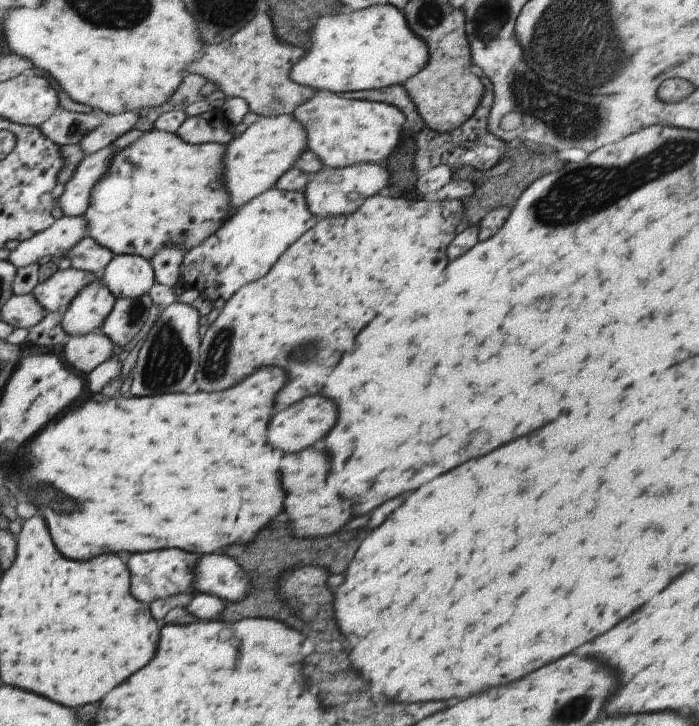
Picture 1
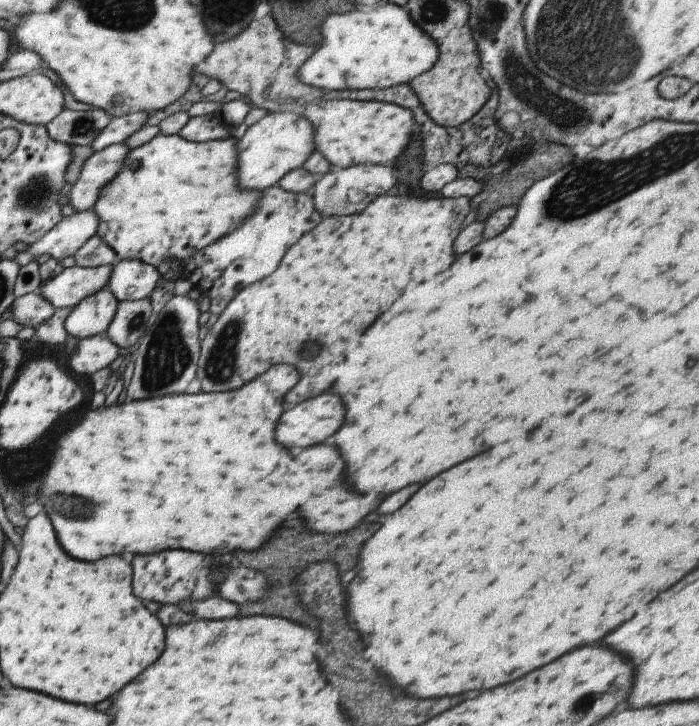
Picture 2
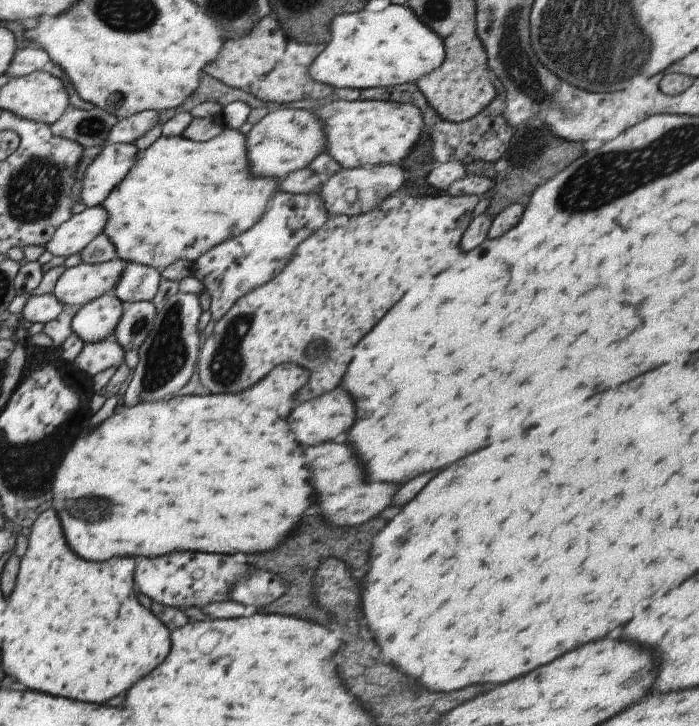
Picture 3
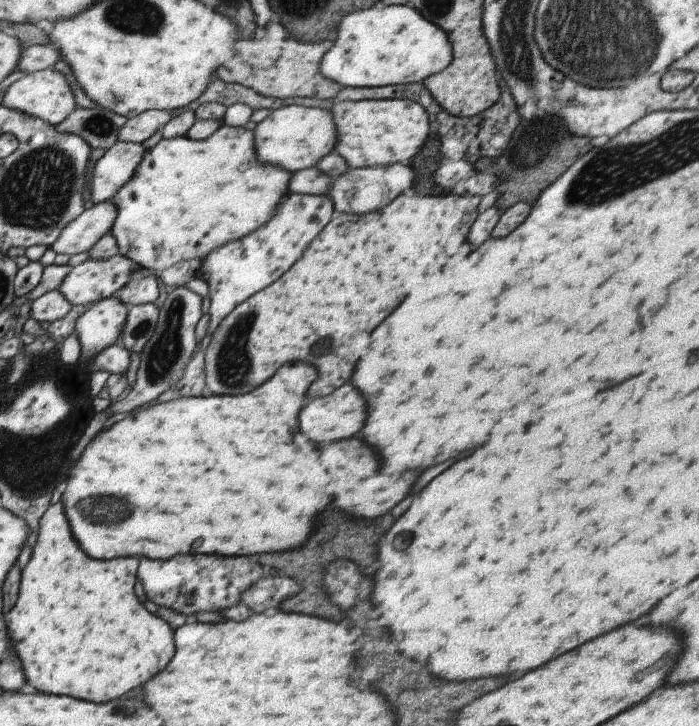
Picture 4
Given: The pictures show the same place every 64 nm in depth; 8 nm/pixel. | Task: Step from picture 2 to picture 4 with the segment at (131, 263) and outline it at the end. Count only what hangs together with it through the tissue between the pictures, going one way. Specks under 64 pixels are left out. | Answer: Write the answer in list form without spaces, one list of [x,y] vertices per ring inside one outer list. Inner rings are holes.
[[[135,268],[131,280],[121,288],[119,292],[119,300],[125,306],[143,306],[143,304],[153,304],[155,298],[159,296],[157,292],[157,284],[155,278],[157,276],[143,276],[137,272],[139,268]]]

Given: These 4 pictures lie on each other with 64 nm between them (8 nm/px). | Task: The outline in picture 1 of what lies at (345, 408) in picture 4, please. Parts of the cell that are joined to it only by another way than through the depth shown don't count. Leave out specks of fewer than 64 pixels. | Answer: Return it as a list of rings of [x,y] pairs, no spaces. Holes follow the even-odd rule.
[[[319,394],[307,396],[301,402],[273,414],[273,418],[267,426],[267,440],[275,448],[281,448],[281,452],[299,452],[303,448],[313,446],[317,440],[321,440],[335,424],[335,418],[337,418],[337,408],[331,400],[327,400]]]

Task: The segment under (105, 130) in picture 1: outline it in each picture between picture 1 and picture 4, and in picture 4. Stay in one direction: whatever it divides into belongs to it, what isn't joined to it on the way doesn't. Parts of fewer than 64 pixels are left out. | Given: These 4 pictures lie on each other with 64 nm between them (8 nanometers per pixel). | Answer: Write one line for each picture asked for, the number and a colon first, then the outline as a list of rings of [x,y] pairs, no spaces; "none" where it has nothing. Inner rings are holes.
2: [[[135,112],[129,116],[121,116],[121,118],[111,118],[105,130],[101,130],[101,134],[95,136],[91,148],[99,152],[111,144],[123,144],[133,132],[137,132],[139,128],[147,124],[147,118],[149,118],[149,112]]]
3: [[[155,110],[139,112],[135,116],[129,116],[125,120],[119,120],[109,130],[107,140],[105,140],[103,146],[109,146],[109,144],[133,144],[137,138],[141,138],[155,124],[159,124],[159,112],[155,112]]]
4: [[[149,110],[143,112],[131,120],[125,122],[125,126],[119,130],[117,140],[119,142],[131,142],[131,144],[141,144],[143,140],[147,140],[153,132],[163,130],[163,126],[173,118],[171,112],[157,112],[157,110]]]

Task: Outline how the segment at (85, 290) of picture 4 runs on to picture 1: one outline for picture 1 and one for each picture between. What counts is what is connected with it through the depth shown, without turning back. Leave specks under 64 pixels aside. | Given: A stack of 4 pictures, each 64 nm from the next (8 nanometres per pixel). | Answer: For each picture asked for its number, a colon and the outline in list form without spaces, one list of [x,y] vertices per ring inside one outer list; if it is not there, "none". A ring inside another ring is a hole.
1: [[[75,268],[57,270],[51,278],[39,282],[31,294],[45,308],[45,312],[55,312],[61,308],[65,310],[83,288],[87,288],[99,278],[101,278],[99,274]]]
2: [[[113,264],[99,268],[81,268],[81,266],[65,268],[53,280],[43,282],[37,294],[47,298],[55,306],[55,310],[75,308],[79,302],[107,288],[113,268],[115,268]]]
3: [[[121,258],[103,262],[103,264],[79,264],[67,268],[63,276],[59,276],[51,294],[65,306],[81,308],[107,292],[113,292],[119,284],[119,278],[125,270],[127,262]]]

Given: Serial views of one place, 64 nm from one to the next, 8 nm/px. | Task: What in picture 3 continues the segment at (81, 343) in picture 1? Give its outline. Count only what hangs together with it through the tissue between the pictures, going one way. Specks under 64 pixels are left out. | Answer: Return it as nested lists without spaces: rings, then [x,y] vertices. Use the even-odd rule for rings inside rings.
[[[103,340],[97,344],[85,344],[73,362],[73,368],[95,376],[103,370],[117,368],[123,362],[125,350],[115,340]]]

